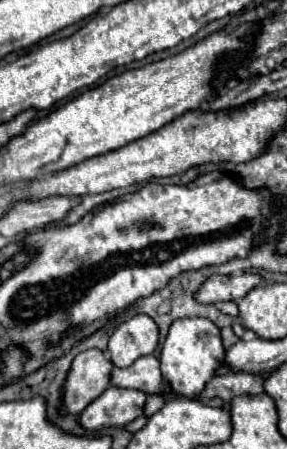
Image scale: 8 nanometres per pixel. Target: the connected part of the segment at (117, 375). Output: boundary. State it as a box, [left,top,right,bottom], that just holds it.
[112,355,164,393]

